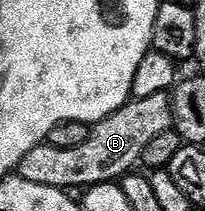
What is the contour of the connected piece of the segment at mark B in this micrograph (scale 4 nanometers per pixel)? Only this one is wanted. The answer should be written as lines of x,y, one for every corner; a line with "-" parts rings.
167,92
129,99
121,109
95,122
90,139
79,147
54,147
47,143
34,147
22,158
18,175
26,179
26,183
65,191
84,191
90,185
116,183
125,173
133,172
140,165
142,151
146,151
154,135
162,135
173,125
172,98

